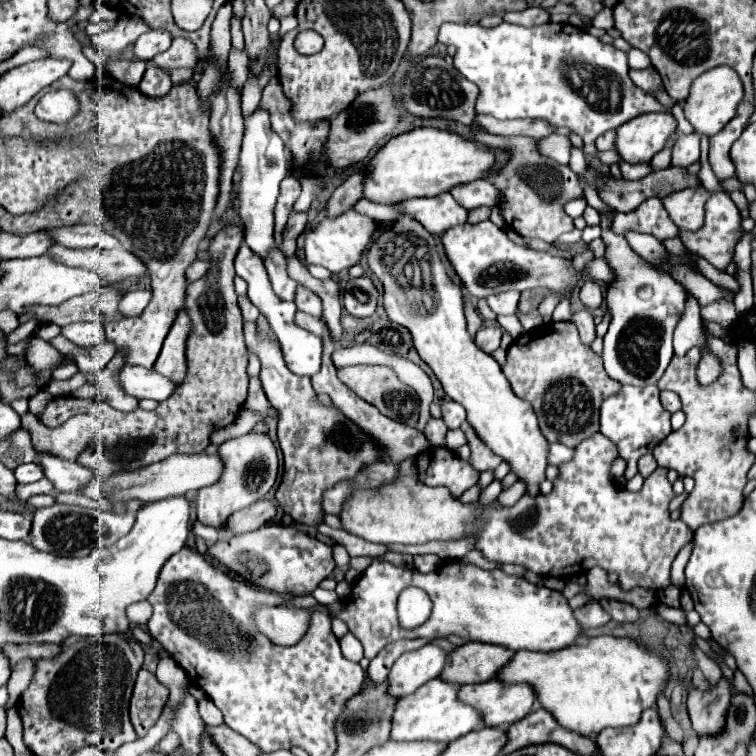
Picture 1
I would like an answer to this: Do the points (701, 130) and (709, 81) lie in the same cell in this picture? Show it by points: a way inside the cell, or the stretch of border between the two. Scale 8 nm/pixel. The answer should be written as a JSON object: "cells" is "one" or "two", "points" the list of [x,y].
{"cells":"one","points":[[710,104]]}

